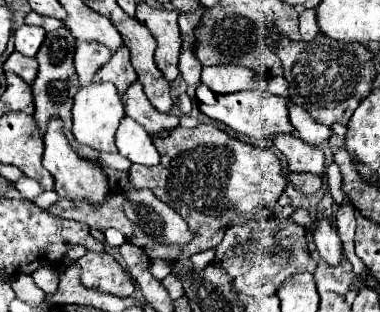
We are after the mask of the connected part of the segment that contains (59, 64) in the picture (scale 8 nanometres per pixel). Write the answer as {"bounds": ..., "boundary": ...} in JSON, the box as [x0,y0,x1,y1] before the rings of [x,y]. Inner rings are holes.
{"bounds":[32,27,98,161],"boundary":[[[60,27],[56,29],[56,33],[46,33],[46,39],[42,43],[42,47],[38,49],[38,75],[32,83],[32,91],[34,91],[34,103],[36,103],[36,113],[34,113],[34,119],[44,135],[46,131],[46,121],[54,115],[62,117],[64,119],[64,129],[66,129],[66,135],[68,139],[74,143],[74,149],[78,149],[78,153],[82,157],[90,157],[92,161],[98,161],[98,153],[94,153],[94,149],[86,147],[86,145],[78,145],[72,135],[70,135],[70,125],[72,125],[72,115],[70,115],[70,109],[72,109],[72,99],[76,95],[76,91],[80,89],[80,81],[78,81],[78,75],[74,71],[74,63],[72,63],[72,57],[74,57],[74,43],[76,39],[72,37],[72,33],[66,29],[66,27]]]}

